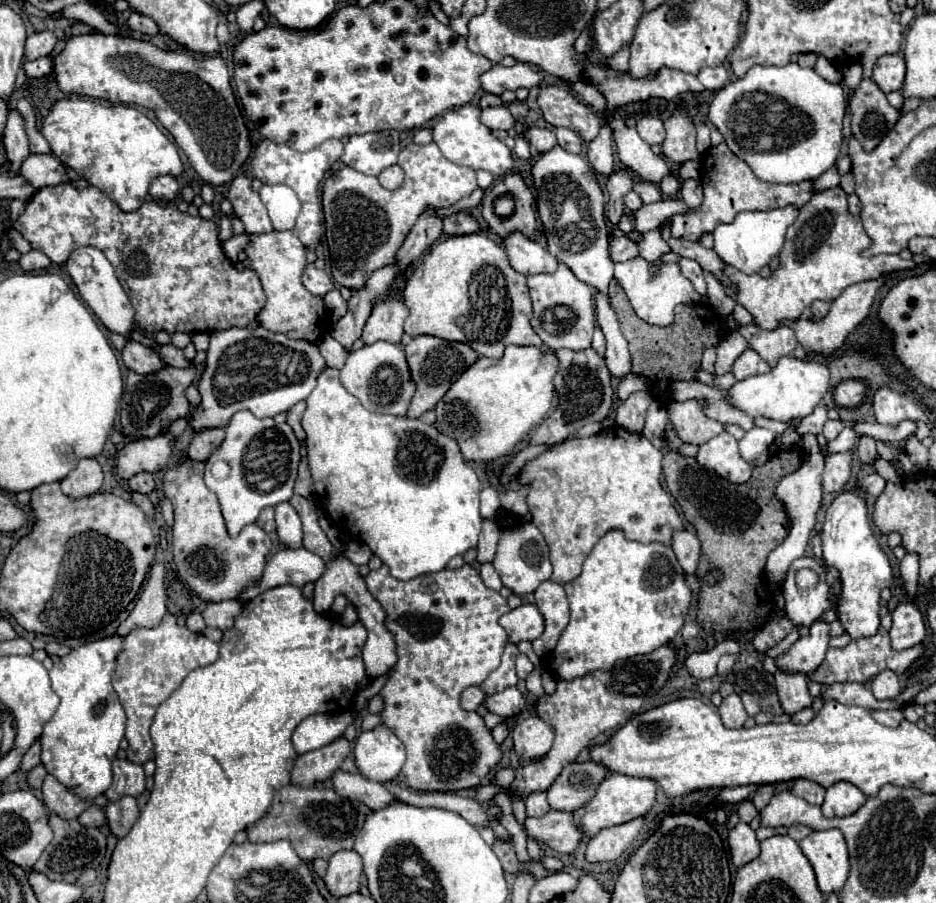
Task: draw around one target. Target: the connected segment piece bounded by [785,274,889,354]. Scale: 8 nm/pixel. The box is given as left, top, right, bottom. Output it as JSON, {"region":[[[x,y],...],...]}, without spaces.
{"region":[[[883,274],[883,276],[873,278],[873,280],[865,280],[865,282],[851,284],[849,288],[843,290],[843,294],[841,294],[839,298],[833,300],[831,310],[829,310],[829,314],[827,314],[825,318],[819,318],[819,320],[799,318],[799,320],[795,320],[795,322],[789,322],[789,320],[787,320],[785,324],[789,324],[789,326],[795,330],[799,344],[801,344],[807,352],[813,350],[813,352],[819,352],[819,354],[831,354],[833,350],[837,350],[837,348],[843,344],[843,340],[847,338],[847,334],[849,334],[857,324],[861,324],[861,322],[867,318],[867,314],[869,314],[869,310],[871,310],[871,304],[873,304],[873,298],[875,298],[877,290],[885,284],[887,278],[889,278],[889,274]]]}

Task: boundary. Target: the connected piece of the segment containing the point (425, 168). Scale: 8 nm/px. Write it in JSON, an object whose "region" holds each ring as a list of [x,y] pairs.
{"region":[[[435,142],[405,146],[399,154],[399,162],[405,172],[405,182],[397,190],[387,190],[375,176],[361,174],[349,166],[333,172],[323,184],[325,236],[333,280],[339,286],[351,290],[363,288],[373,270],[395,260],[397,250],[421,212],[427,208],[449,208],[477,188],[475,170],[449,162]]]}

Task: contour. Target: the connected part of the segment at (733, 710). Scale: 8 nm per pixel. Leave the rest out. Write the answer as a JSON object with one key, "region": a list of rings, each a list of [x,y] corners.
{"region":[[[737,694],[723,698],[723,704],[719,706],[719,716],[727,728],[741,728],[747,720],[747,712],[741,704],[741,698]]]}

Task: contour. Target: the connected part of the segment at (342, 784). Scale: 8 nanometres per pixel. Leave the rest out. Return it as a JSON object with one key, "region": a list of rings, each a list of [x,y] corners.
{"region":[[[337,770],[333,774],[331,782],[333,782],[333,788],[341,796],[355,800],[355,802],[361,802],[371,810],[379,810],[379,808],[383,808],[395,800],[395,796],[391,792],[387,792],[383,788],[383,784],[367,780],[361,774],[349,774],[349,772]]]}

